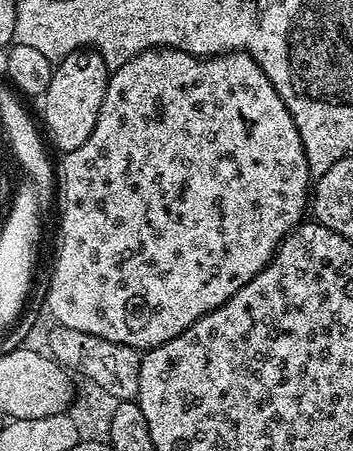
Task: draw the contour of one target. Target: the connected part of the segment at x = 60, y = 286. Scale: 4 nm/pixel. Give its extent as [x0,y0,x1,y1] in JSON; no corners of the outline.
[46,48,312,350]

